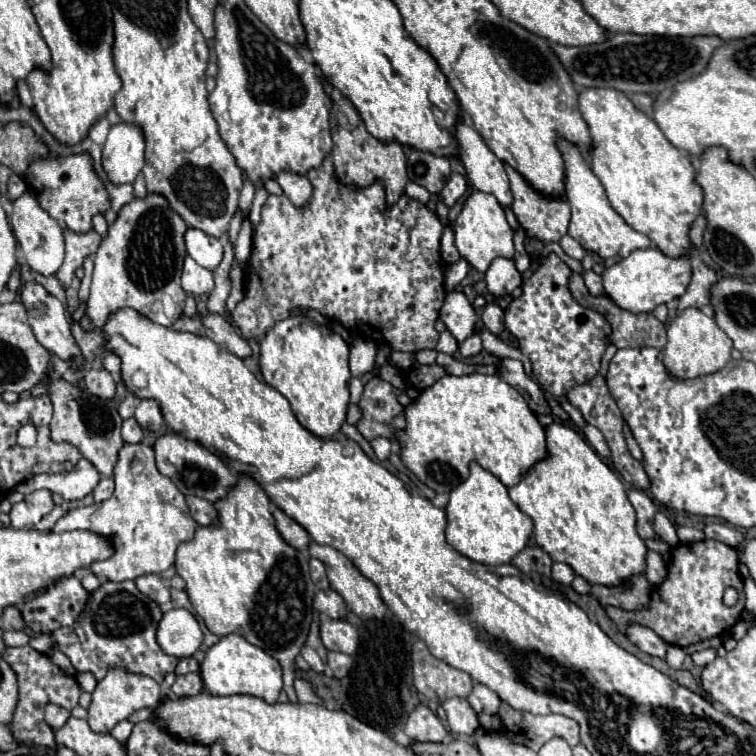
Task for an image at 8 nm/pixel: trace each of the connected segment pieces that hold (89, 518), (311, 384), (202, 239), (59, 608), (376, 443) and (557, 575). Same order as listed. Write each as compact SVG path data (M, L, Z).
M126 443L122 447L114 469L114 481L116 491L108 501L68 511L52 531L60 533L72 529L86 529L98 535L112 537L116 553L106 561L90 565L90 571L98 577L108 577L110 581L124 581L136 579L146 573L160 575L170 565L174 565L178 545L190 541L198 527L198 523L190 517L186 497L178 491L172 479L168 479L156 469L154 449L142 443Z
M296 315L278 321L266 333L260 343L260 371L264 381L290 401L300 425L322 439L330 439L346 421L350 399L348 355L348 343L338 333L310 317Z
M188 229L186 235L186 247L188 247L188 255L204 269L214 271L222 257L224 257L224 247L220 243L220 239L210 237L198 229Z
M72 575L48 587L42 595L20 605L26 625L36 633L52 633L72 625L84 611L90 593Z
M378 437L378 439L374 439L372 443L372 449L374 449L374 453L376 453L376 457L380 459L380 461L384 461L384 459L388 459L390 457L390 441L388 439L382 439L382 437Z
M554 563L554 565L552 565L552 577L554 577L558 583L562 583L562 585L570 585L572 579L574 579L574 573L572 573L572 569L570 569L568 565L564 565L564 563Z

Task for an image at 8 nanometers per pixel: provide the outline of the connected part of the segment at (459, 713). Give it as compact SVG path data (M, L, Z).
M454 697L454 699L446 699L442 701L442 707L446 709L448 715L448 725L452 733L464 733L464 735L472 735L478 729L478 715L476 711L470 707L470 703L466 699Z

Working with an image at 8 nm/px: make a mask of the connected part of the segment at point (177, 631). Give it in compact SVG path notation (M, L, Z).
M170 609L158 623L156 641L166 655L182 659L196 653L202 643L202 631L190 611Z

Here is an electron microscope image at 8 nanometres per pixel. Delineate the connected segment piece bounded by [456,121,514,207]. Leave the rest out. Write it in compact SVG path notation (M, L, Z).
M464 121L458 123L456 137L460 143L460 161L466 167L466 175L472 187L482 193L494 195L502 207L510 207L514 197L510 191L508 175L504 171L504 163L488 149L482 137Z

